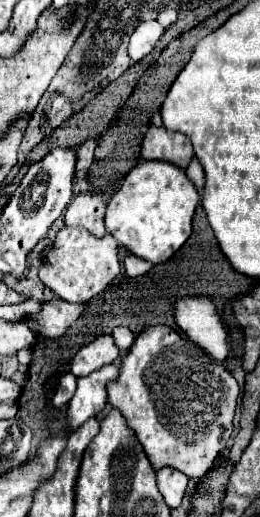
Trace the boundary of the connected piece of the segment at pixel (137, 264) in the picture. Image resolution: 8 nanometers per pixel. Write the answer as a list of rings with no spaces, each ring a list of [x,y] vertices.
[[[126,255],[126,257],[124,257],[124,269],[126,269],[126,273],[128,273],[130,277],[144,275],[144,273],[150,271],[150,267],[152,267],[152,265],[150,265],[148,261],[140,259],[140,257],[134,257],[134,255]]]

